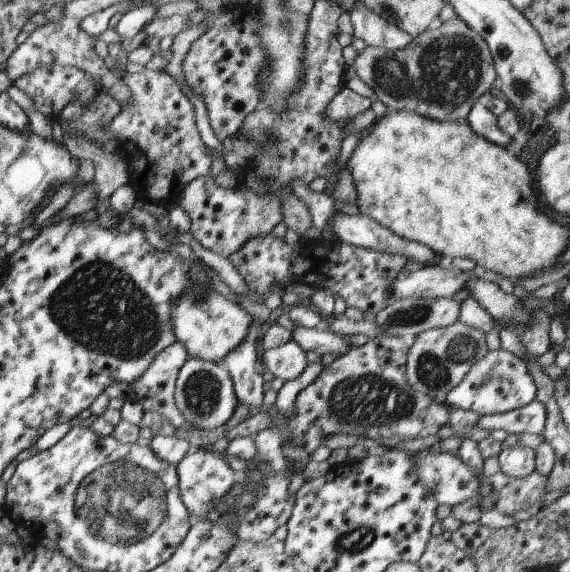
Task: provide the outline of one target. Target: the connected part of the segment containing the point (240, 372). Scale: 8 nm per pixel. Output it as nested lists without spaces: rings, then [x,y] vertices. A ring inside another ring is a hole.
[[[252,318],[247,335],[221,360],[231,378],[238,404],[254,408],[262,404],[264,382],[257,372],[257,332],[259,320]]]

